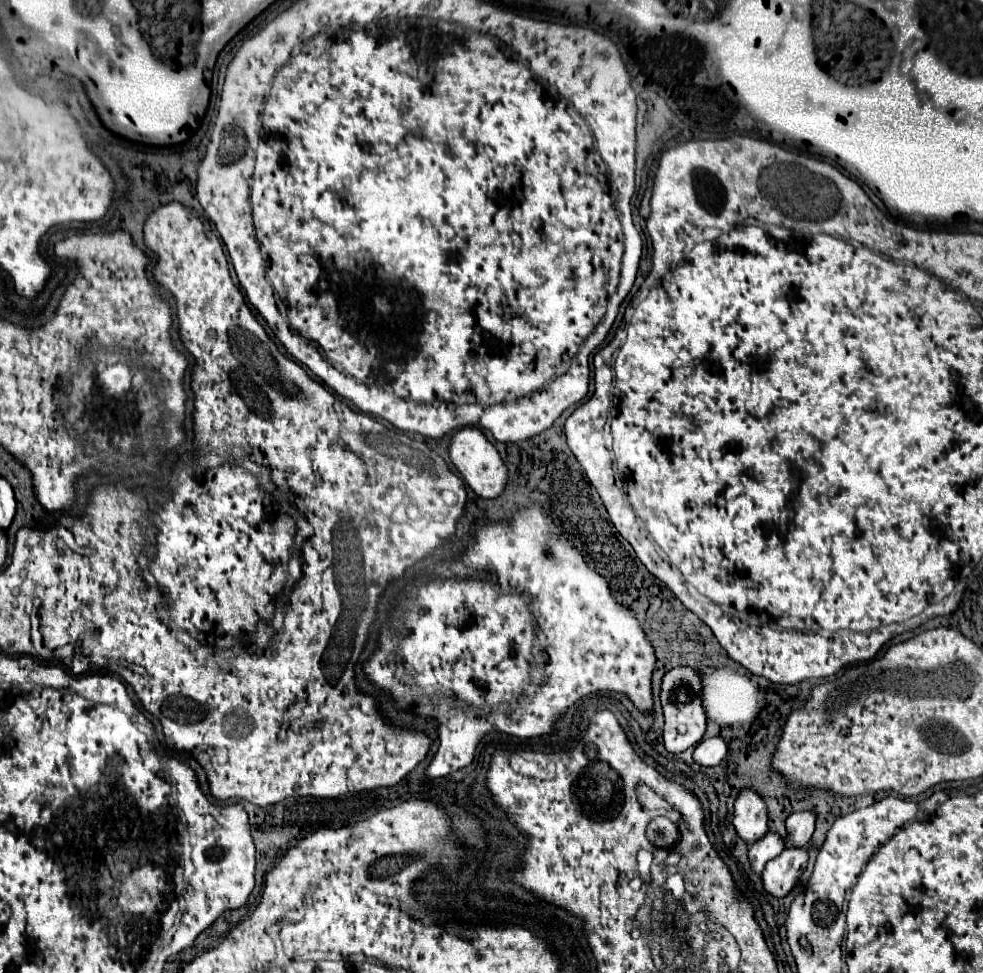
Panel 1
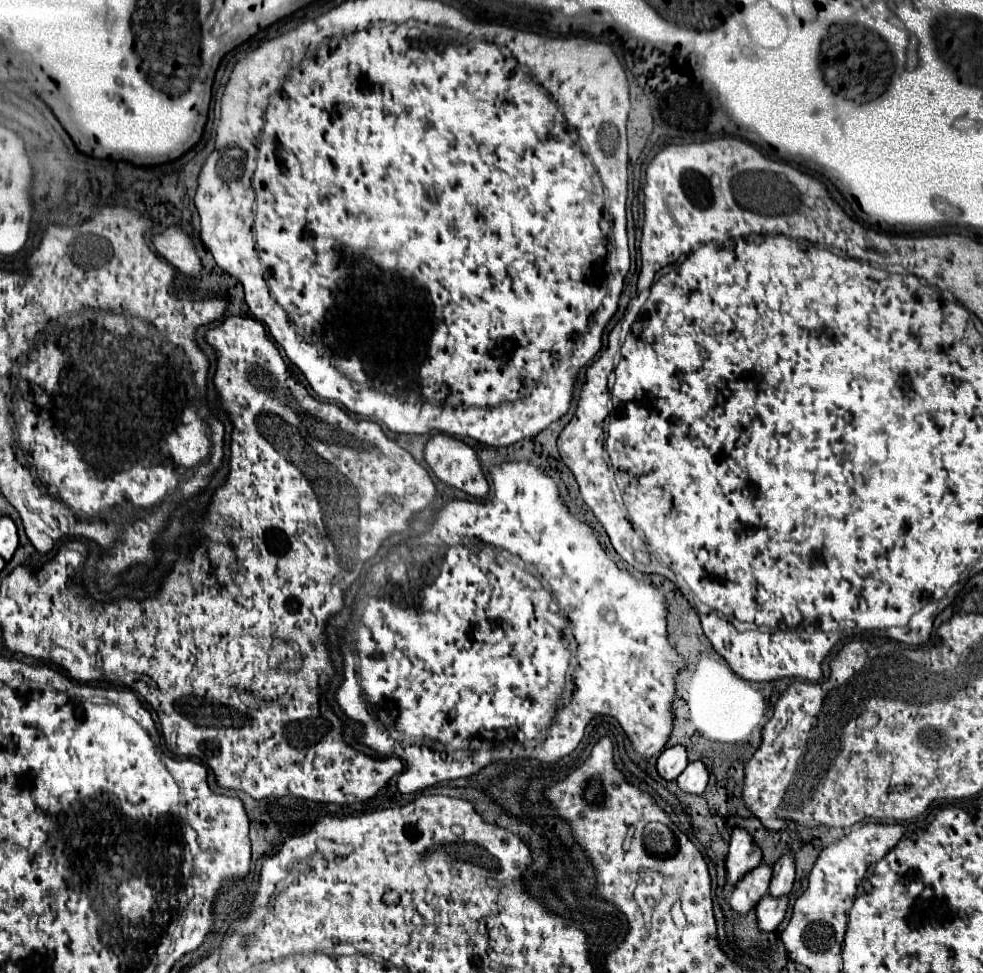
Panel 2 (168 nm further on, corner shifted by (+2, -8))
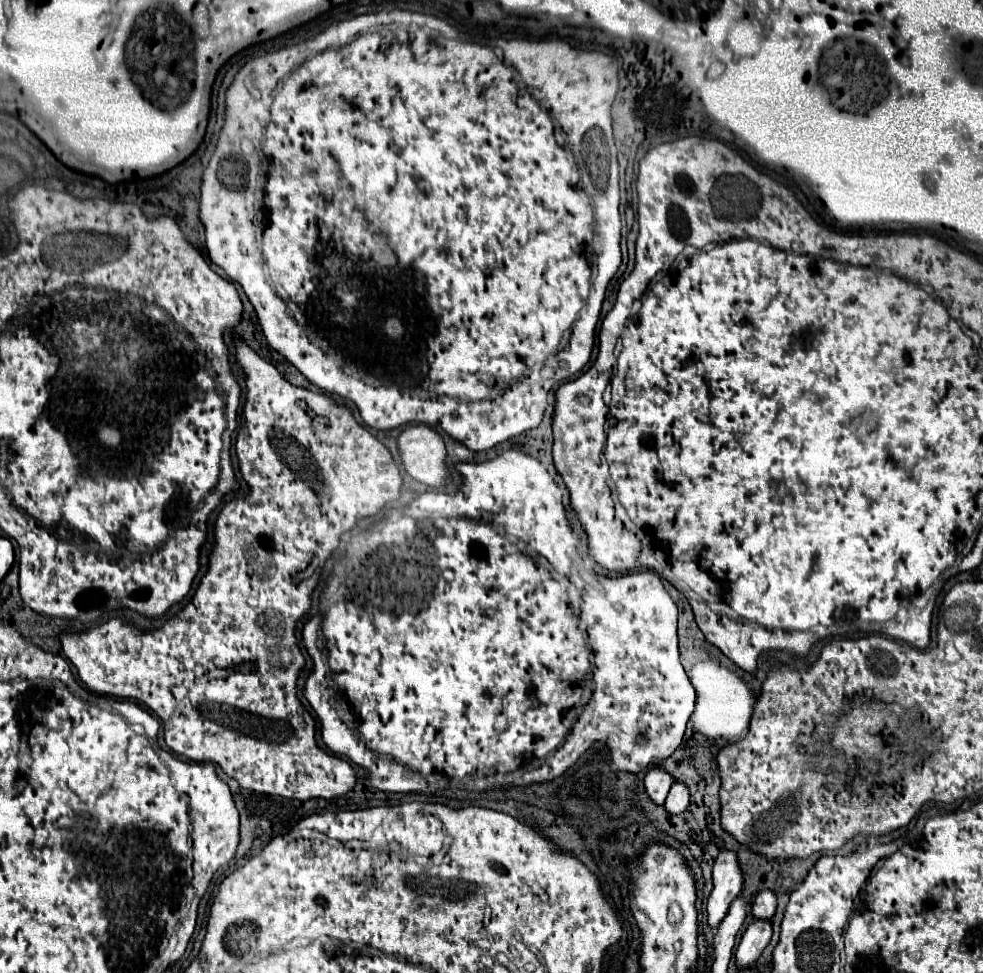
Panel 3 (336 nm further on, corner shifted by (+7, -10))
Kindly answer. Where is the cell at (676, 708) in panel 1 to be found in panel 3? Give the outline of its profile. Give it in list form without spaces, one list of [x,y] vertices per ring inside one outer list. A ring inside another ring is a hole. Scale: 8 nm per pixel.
[[[654,766],[648,770],[646,778],[644,778],[644,786],[646,786],[646,792],[648,796],[656,802],[656,804],[664,804],[666,796],[668,796],[668,790],[670,786],[674,784],[674,776],[660,768],[660,766]]]

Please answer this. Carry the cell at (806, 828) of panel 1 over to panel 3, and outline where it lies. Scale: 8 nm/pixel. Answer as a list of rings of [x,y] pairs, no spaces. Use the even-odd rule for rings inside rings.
[[[760,890],[754,898],[752,916],[754,918],[772,918],[776,912],[776,892],[774,890]]]

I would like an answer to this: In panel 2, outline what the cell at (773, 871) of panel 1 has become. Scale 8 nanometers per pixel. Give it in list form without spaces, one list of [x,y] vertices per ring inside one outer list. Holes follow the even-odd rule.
[[[763,896],[761,902],[757,904],[757,926],[761,932],[775,932],[781,920],[785,918],[787,910],[787,896],[773,898],[773,896]]]

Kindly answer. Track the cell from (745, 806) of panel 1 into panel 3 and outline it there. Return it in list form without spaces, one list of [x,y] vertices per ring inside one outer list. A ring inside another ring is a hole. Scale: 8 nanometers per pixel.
[[[722,850],[714,862],[714,888],[708,898],[708,924],[716,928],[726,916],[732,900],[742,892],[744,874],[734,850]]]

